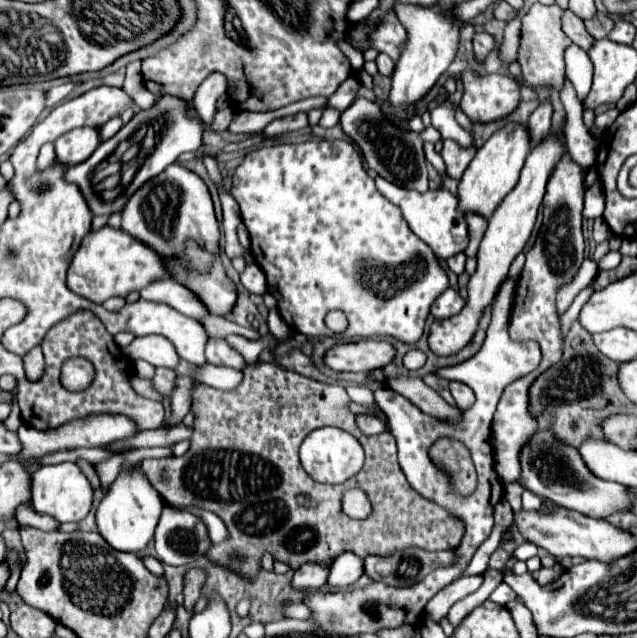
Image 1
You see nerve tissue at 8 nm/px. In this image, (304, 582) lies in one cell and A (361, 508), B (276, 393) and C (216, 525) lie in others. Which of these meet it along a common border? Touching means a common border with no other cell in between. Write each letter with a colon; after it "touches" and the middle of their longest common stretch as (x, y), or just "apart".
A: apart
B: touches (309, 563)
C: apart

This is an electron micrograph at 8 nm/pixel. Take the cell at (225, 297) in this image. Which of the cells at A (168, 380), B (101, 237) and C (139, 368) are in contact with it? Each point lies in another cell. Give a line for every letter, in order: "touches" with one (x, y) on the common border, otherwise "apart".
A: apart
B: touches (175, 275)
C: apart

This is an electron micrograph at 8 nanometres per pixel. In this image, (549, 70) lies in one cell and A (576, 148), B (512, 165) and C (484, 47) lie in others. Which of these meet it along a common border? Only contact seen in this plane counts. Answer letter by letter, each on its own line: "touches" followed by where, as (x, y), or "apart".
A: touches (563, 85)
B: apart
C: apart

